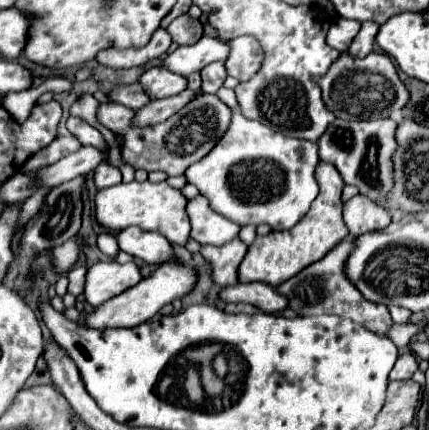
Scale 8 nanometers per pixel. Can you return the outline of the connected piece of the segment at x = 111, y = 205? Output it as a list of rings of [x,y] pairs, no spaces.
[[[148,180],[130,183],[120,183],[110,189],[100,189],[96,193],[96,219],[108,231],[118,233],[130,225],[136,225],[144,231],[156,231],[164,235],[172,245],[186,245],[190,239],[190,217],[186,213],[188,199],[182,195],[180,189],[170,187],[168,183],[152,183]]]

